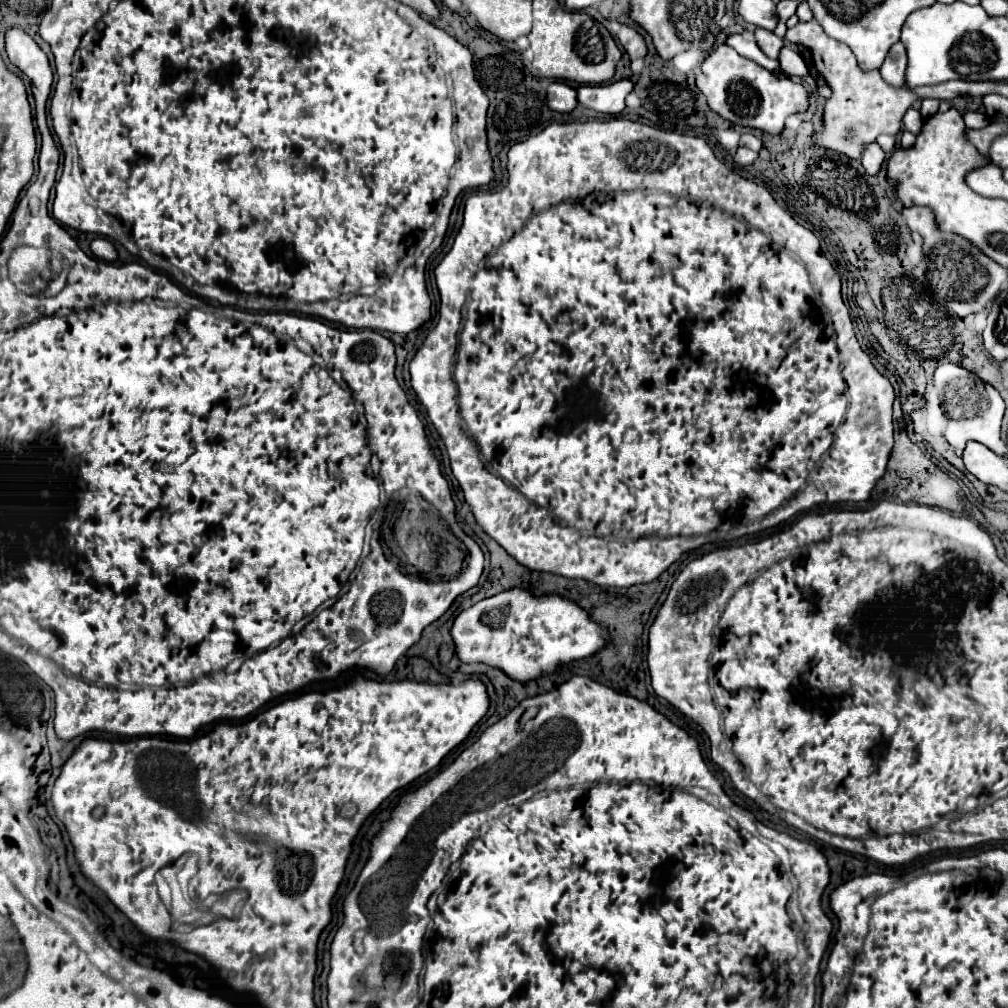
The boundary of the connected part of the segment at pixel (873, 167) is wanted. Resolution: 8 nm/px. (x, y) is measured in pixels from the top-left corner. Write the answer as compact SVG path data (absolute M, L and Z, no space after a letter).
M870 142L870 144L864 148L862 158L860 158L864 170L866 170L868 174L872 174L872 176L880 170L880 166L884 164L884 160L886 160L886 154L882 152L882 148L878 148L876 142Z

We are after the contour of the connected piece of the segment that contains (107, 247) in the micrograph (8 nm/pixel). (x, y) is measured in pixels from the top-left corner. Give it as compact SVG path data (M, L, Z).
M96 238L92 244L90 244L90 250L96 258L100 260L106 260L106 262L114 262L118 258L118 252L114 248L114 244L106 238Z

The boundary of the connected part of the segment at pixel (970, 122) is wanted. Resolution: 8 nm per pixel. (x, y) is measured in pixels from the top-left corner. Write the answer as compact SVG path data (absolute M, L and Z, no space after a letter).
M966 112L964 122L966 122L968 128L982 128L982 126L988 124L988 120L986 120L986 116L982 112Z

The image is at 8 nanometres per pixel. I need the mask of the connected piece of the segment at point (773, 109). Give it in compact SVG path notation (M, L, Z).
M716 44L696 68L696 86L708 98L708 106L722 118L738 126L760 128L768 134L780 134L790 114L808 108L808 94L802 84L792 82L782 72L768 72L726 44Z

